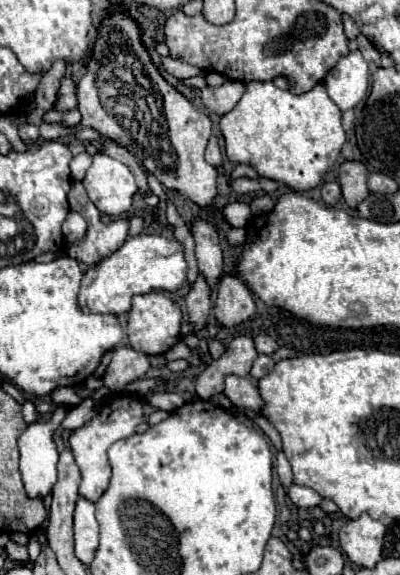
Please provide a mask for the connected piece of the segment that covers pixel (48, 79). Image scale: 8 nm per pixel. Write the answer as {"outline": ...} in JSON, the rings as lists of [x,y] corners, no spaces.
{"outline":[[[55,62],[55,66],[43,76],[43,80],[39,82],[37,90],[35,90],[35,102],[37,102],[37,108],[33,112],[37,112],[39,116],[43,116],[47,110],[53,108],[53,102],[55,102],[55,94],[57,94],[57,88],[59,88],[59,82],[65,74],[65,62]]]}

